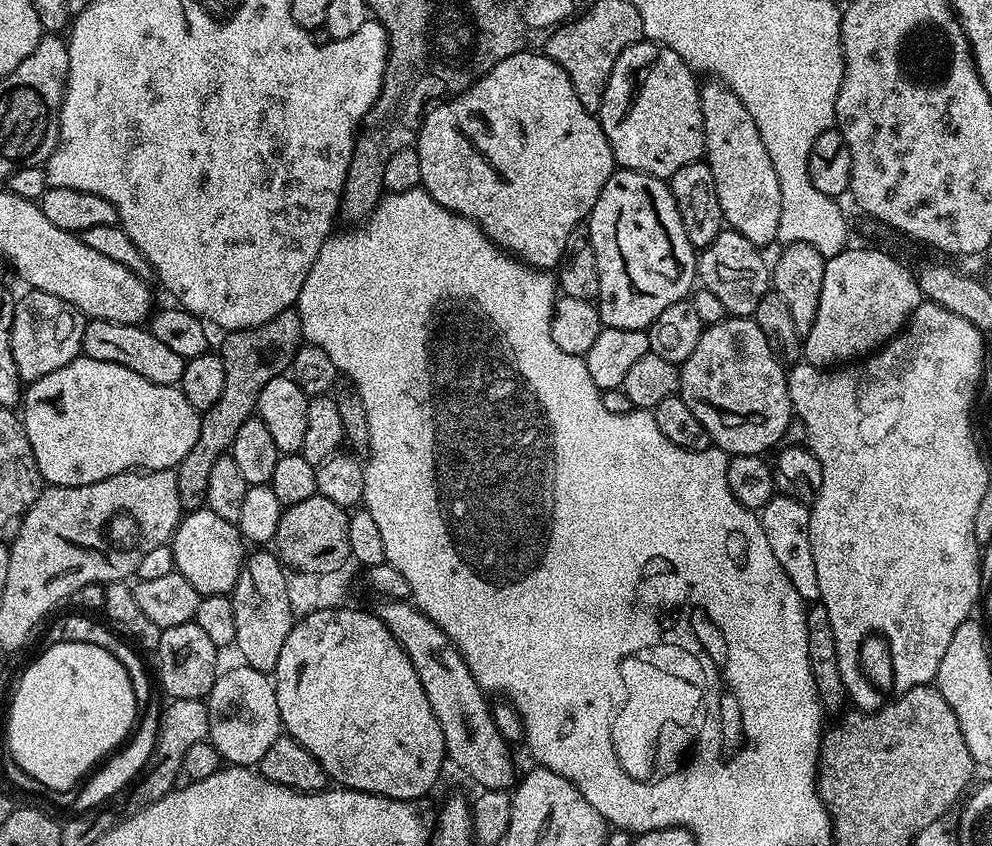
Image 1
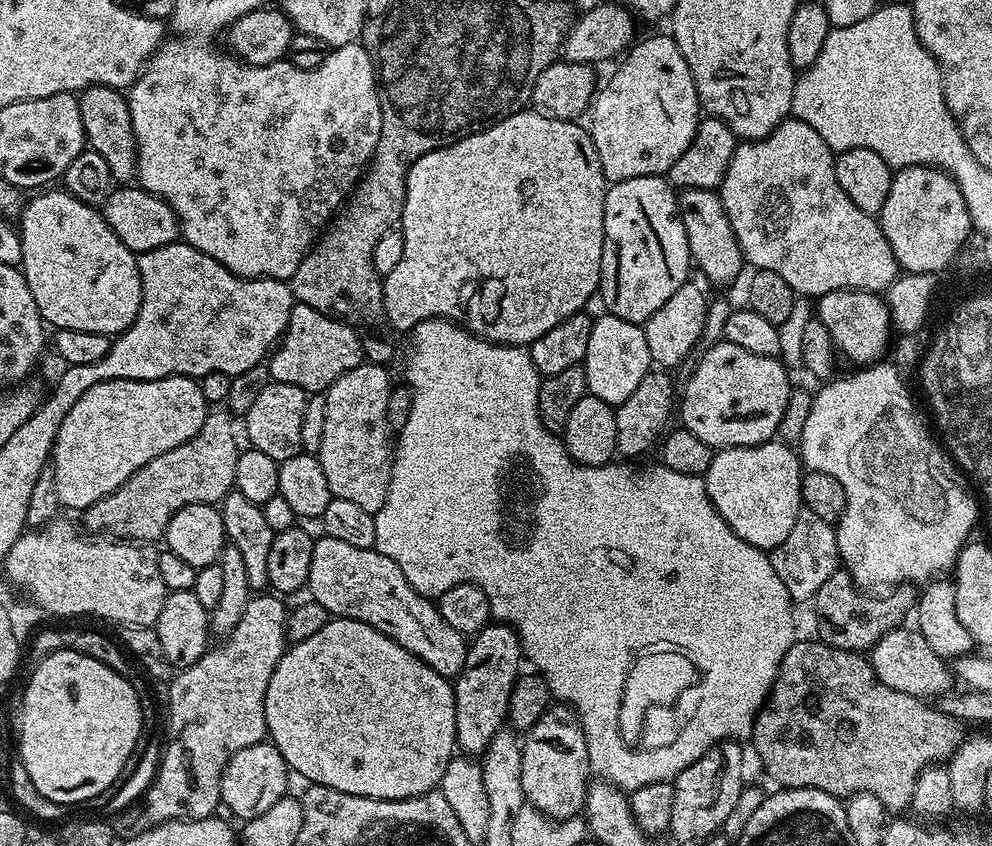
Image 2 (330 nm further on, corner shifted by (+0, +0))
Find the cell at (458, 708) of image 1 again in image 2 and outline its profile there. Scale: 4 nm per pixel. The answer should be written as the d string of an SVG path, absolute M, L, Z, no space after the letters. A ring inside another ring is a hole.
M321 535L314 546L314 558L310 558L306 588L307 591L312 591L311 599L325 607L329 617L357 620L374 626L374 630L386 634L386 638L398 642L398 646L410 650L410 654L414 654L436 673L449 680L455 678L464 668L468 652L465 637L444 621L437 605L425 593L416 592L414 586L410 586L406 574L402 574L402 570L398 570L398 566L390 562L386 554L376 551L375 548L349 546L346 542L338 542L338 538Z

